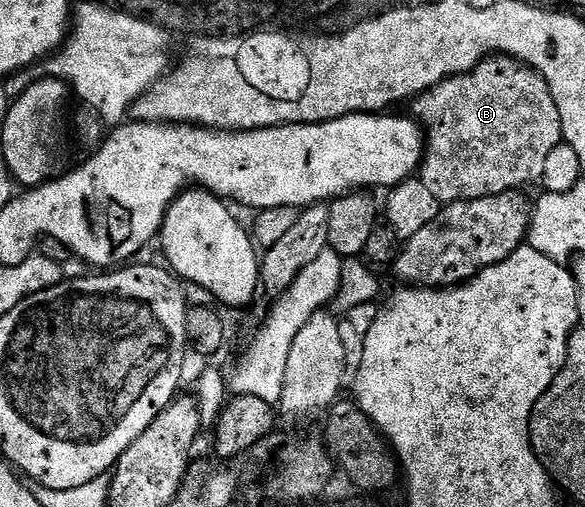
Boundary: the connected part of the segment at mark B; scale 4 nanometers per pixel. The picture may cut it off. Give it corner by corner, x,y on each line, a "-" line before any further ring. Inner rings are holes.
487,56
470,72
448,76
443,82
421,93
412,104
412,115
424,121
427,128
429,123
430,128
419,179
430,188
435,198
441,200
442,205
453,204
456,200
474,200
487,198
491,194
525,190
528,184
536,185
547,167
551,150
563,143
561,111
551,86
537,69
514,56

